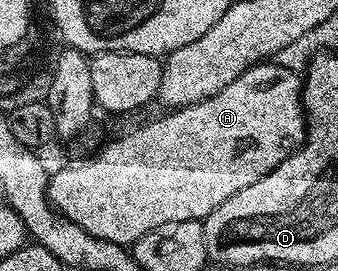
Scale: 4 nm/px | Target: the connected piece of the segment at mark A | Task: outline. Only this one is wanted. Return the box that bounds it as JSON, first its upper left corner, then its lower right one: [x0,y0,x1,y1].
[48,61,306,245]

